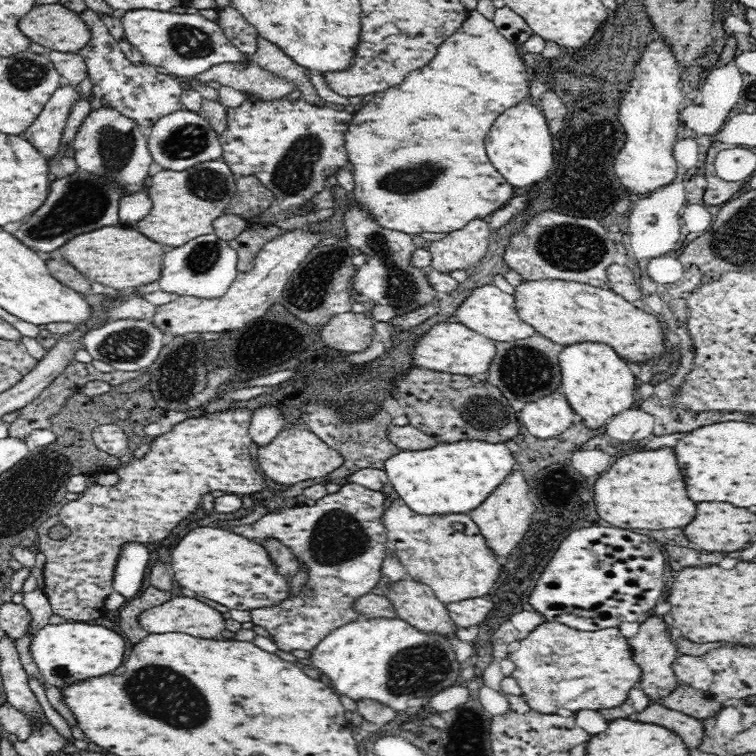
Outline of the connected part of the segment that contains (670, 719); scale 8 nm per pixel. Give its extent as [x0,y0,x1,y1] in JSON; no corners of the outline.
[636,704,704,748]

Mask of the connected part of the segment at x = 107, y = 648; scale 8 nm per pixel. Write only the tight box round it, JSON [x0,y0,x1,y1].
[29,621,126,689]

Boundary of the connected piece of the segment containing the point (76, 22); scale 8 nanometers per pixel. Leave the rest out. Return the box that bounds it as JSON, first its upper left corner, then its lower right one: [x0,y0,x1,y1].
[20,4,89,53]

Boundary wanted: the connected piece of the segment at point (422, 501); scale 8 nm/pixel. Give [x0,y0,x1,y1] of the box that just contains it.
[384,439,514,515]

